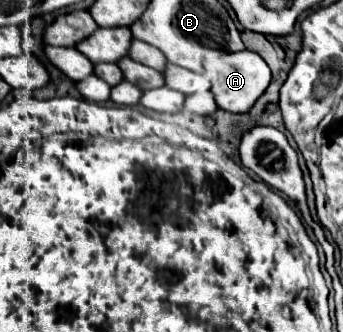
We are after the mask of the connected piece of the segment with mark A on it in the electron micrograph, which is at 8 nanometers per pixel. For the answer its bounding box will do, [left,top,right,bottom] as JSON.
[204,50,272,114]

